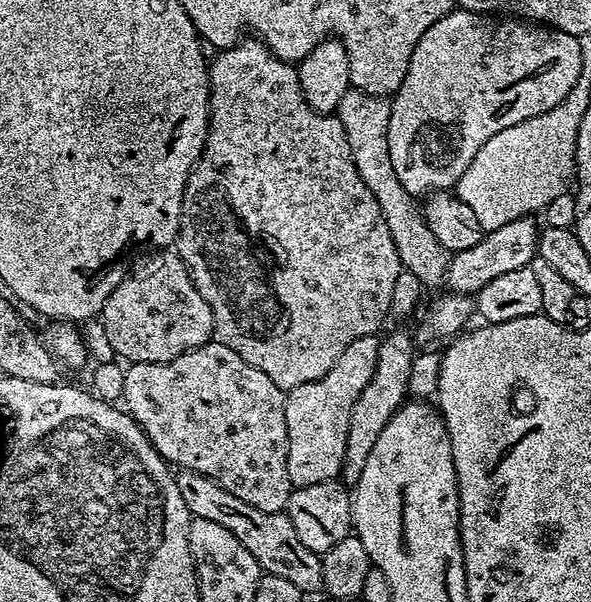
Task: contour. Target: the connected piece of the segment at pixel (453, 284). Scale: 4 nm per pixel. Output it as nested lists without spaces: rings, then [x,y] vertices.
[[[527,217],[517,219],[508,225],[500,225],[500,229],[492,229],[485,232],[482,239],[476,242],[471,248],[463,251],[455,251],[450,256],[449,271],[446,274],[445,286],[449,288],[453,294],[477,296],[480,289],[484,289],[484,285],[490,284],[496,277],[500,277],[504,273],[513,273],[515,269],[524,269],[530,266],[530,262],[536,258],[538,254],[538,237],[540,234],[539,224],[534,224],[533,218]]]

